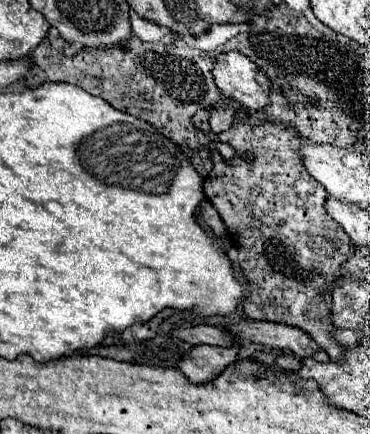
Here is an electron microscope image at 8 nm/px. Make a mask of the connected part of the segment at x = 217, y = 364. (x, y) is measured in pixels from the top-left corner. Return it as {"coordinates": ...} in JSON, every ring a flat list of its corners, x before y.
{"coordinates":[[199,345,193,347,191,355,185,357,177,369,191,381,191,383,211,383,219,377,219,373,235,361,239,345,233,345,229,349,211,347,211,345]]}

